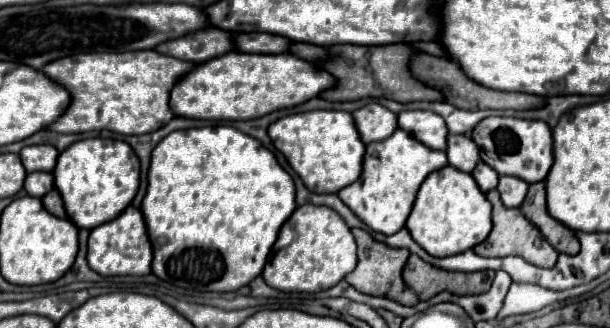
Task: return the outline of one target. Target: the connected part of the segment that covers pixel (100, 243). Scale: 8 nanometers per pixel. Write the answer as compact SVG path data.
M127 206L115 220L97 226L89 234L87 262L95 272L103 276L119 276L119 274L143 276L151 272L151 260L153 260L153 250L147 238L145 220L143 220L141 210L133 206Z

